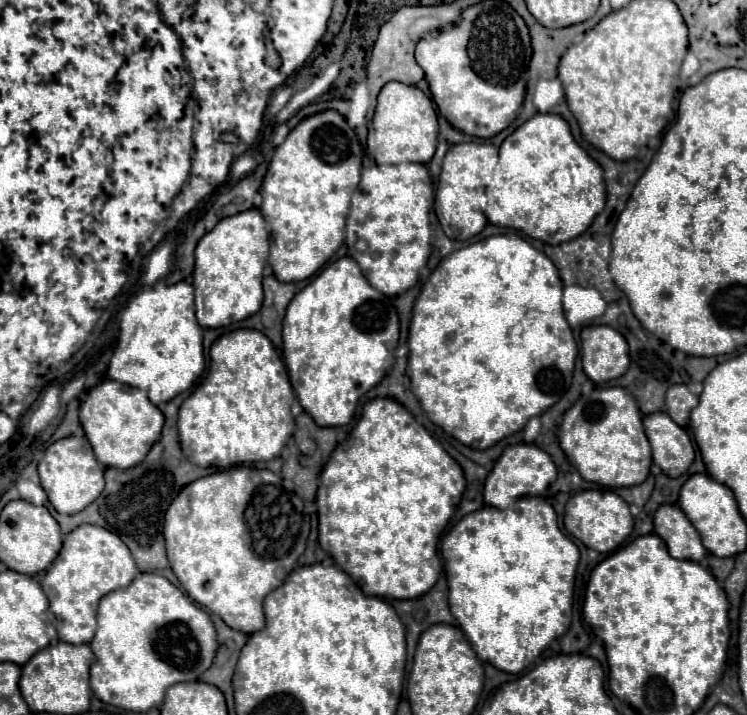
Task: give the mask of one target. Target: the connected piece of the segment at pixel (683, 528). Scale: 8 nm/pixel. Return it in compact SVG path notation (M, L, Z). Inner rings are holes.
M677 504L658 507L654 515L654 533L666 541L670 555L676 559L700 561L708 553L698 531Z

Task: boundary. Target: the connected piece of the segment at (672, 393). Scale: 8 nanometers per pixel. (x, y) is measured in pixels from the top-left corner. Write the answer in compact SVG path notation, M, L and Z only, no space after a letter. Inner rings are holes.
M672 385L666 391L666 413L678 421L678 425L688 425L690 409L694 409L694 405L698 405L698 397L690 393L686 385Z

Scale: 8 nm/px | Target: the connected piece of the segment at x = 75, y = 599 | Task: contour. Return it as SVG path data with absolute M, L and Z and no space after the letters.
M80 525L68 533L60 555L40 583L50 601L50 611L56 615L58 637L74 645L90 643L96 633L98 601L110 591L126 589L136 575L132 553L116 533L98 525Z

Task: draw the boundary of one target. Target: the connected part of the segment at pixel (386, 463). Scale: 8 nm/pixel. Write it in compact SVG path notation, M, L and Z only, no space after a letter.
M372 399L362 417L334 453L320 475L316 493L318 541L366 595L382 599L414 599L432 589L443 571L438 555L441 536L466 487L462 467L442 445L394 399Z

